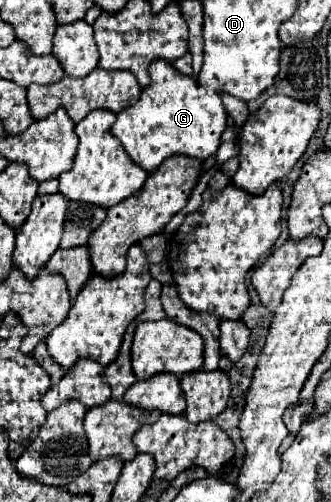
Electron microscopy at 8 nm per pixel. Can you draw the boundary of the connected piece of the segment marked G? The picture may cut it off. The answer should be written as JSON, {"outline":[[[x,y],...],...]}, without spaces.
{"outline":[[[155,60],[149,66],[149,74],[151,84],[141,92],[135,104],[117,114],[111,134],[121,140],[127,154],[147,172],[153,172],[171,154],[207,160],[217,152],[227,122],[221,96],[203,94],[191,76],[181,74],[167,60]]]}

